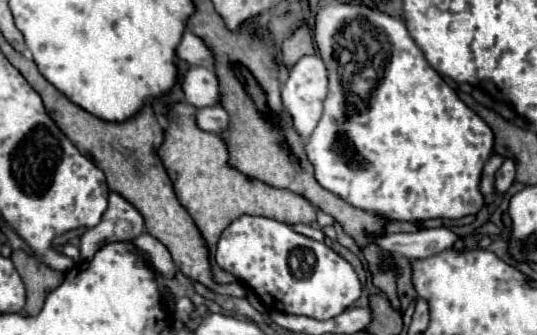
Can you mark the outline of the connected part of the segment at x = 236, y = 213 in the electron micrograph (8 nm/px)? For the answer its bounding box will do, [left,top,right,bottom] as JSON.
[157,102,315,264]

